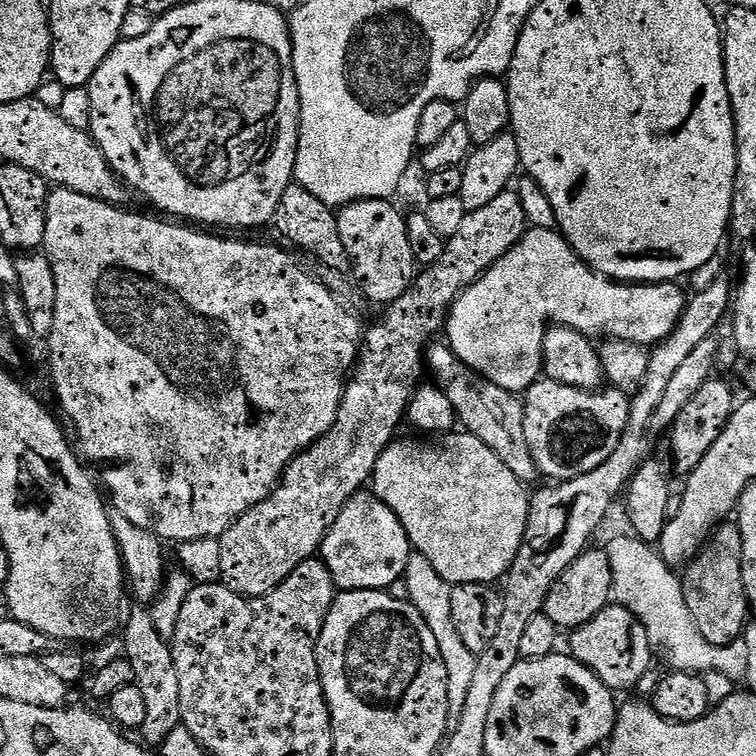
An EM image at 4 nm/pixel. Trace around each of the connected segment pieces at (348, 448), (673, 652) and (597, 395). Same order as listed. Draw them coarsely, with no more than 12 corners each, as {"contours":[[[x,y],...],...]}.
{"contours":[[[468,212],[363,337],[336,425],[218,537],[220,580],[273,592],[371,481],[461,292],[529,228]],[[635,535],[606,545],[612,595],[674,672],[746,680],[746,646],[706,642],[681,577]],[[540,378],[523,393],[541,473],[577,480],[614,454],[629,397]]]}

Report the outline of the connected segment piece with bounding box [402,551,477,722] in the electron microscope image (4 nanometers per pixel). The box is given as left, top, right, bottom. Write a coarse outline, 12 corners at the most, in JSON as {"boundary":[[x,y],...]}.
{"boundary":[[413,551],[402,581],[408,603],[438,642],[448,679],[448,718],[462,714],[477,653],[450,611],[453,585]]}

